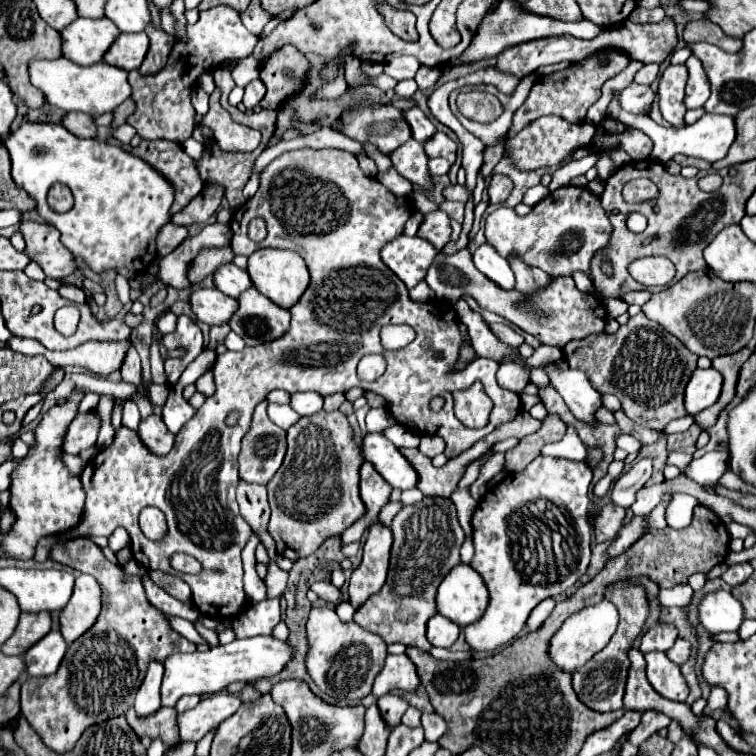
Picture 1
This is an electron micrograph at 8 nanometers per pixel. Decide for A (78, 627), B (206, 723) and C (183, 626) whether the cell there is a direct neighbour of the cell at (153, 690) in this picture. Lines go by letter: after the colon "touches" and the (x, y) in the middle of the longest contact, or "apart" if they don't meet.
A: apart
B: apart
C: apart

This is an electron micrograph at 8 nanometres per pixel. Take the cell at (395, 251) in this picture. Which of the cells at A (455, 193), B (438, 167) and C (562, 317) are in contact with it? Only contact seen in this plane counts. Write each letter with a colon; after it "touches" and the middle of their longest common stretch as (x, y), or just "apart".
A: apart
B: apart
C: touches (430, 265)

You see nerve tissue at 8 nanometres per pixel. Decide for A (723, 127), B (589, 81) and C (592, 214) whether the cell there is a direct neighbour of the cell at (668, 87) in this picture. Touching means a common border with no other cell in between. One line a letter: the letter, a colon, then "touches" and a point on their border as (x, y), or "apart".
A: touches (676, 127)
B: apart
C: apart

